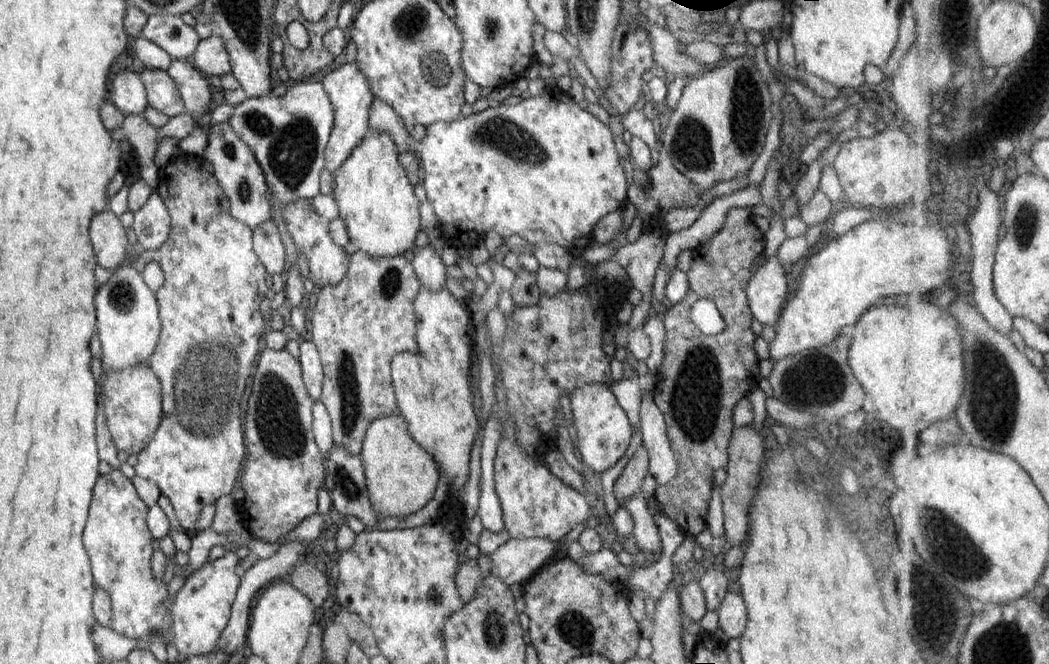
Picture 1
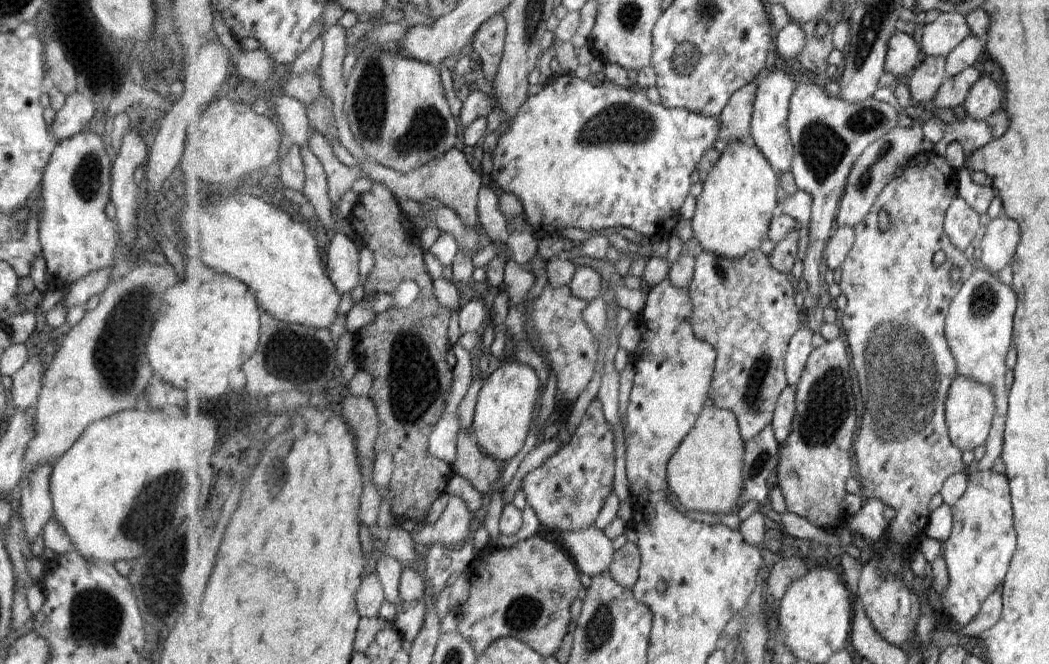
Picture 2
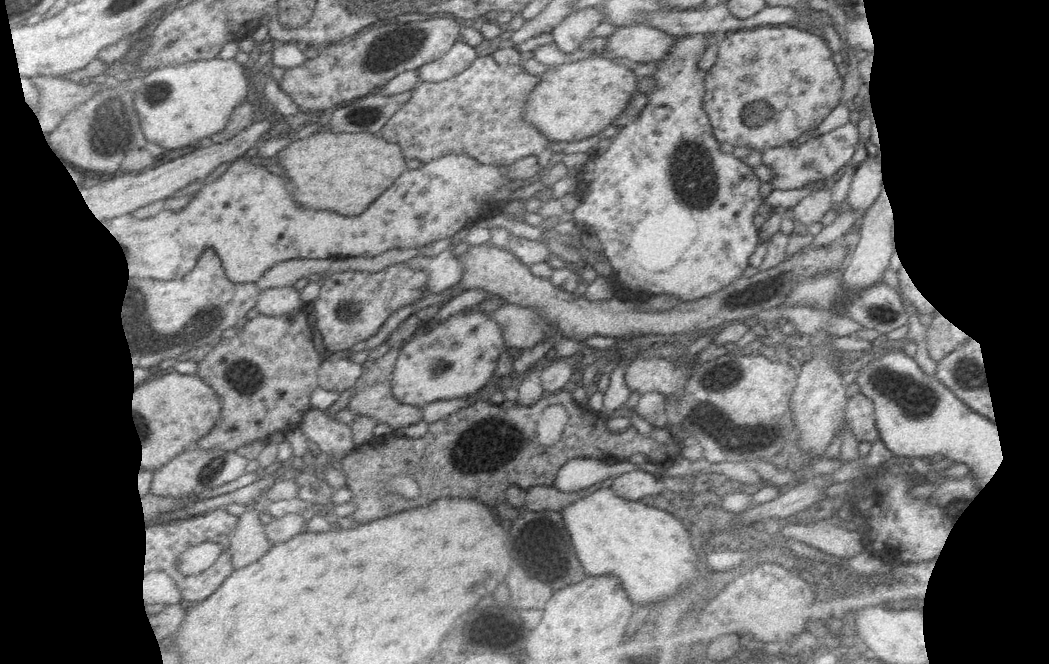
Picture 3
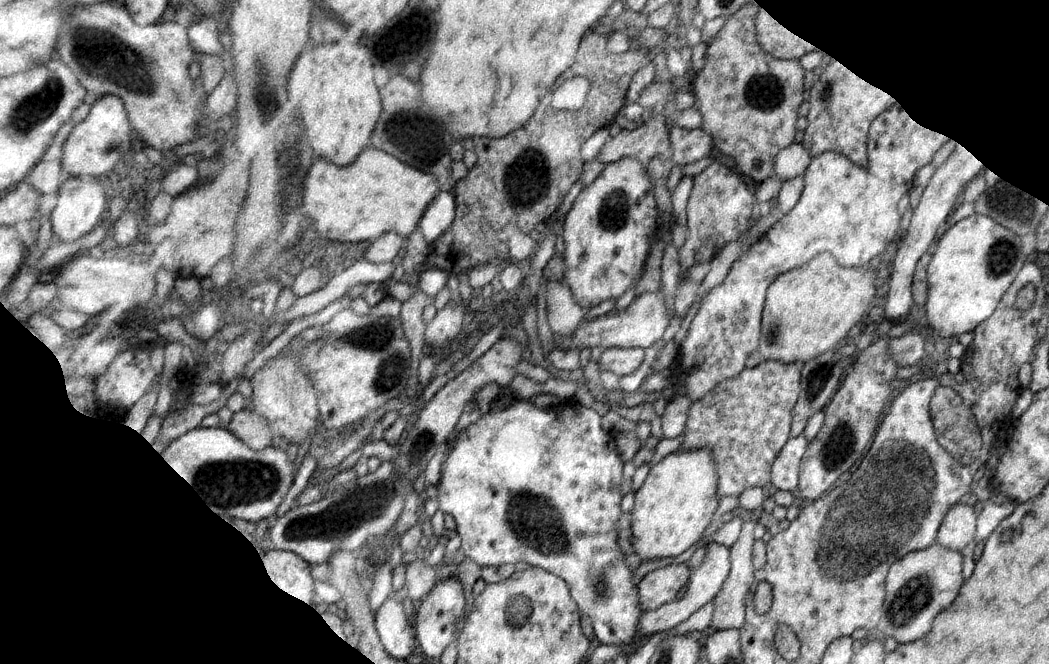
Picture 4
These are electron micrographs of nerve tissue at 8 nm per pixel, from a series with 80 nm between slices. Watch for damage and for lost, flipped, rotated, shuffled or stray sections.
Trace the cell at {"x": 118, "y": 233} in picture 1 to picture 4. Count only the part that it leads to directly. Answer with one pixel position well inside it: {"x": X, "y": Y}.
{"x": 866, "y": 662}

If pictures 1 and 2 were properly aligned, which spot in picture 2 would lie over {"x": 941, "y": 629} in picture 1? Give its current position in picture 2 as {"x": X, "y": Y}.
{"x": 154, "y": 596}

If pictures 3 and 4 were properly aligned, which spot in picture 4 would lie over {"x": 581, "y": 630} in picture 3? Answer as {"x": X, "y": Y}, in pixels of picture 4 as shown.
{"x": 335, "y": 95}

